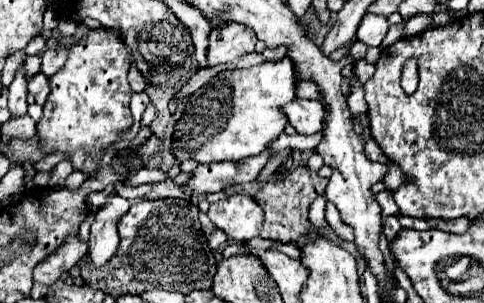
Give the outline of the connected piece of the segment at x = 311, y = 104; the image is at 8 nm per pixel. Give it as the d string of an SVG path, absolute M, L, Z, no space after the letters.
M297 98L289 104L285 104L283 112L289 118L289 124L293 124L293 128L299 134L315 134L315 132L323 130L325 108L315 100Z

